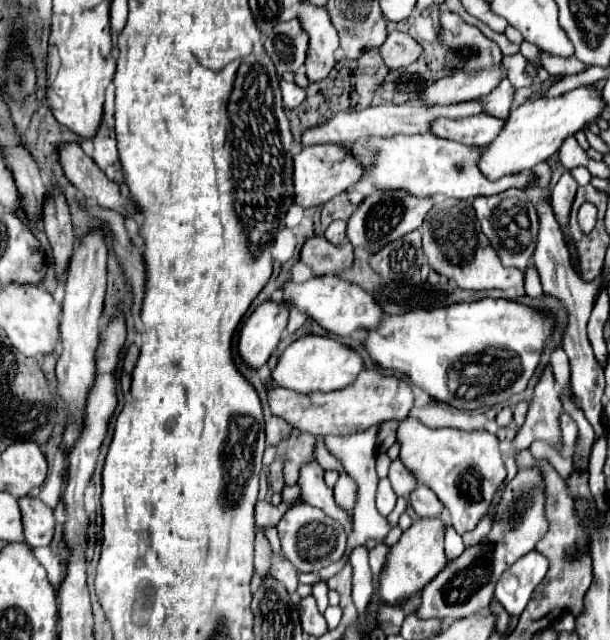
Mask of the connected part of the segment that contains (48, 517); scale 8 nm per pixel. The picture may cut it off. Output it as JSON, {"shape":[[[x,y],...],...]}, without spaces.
{"shape":[[[23,496],[19,500],[21,514],[23,514],[23,528],[25,528],[25,542],[31,548],[49,546],[53,532],[55,532],[55,518],[53,508],[43,504],[39,498]]]}

